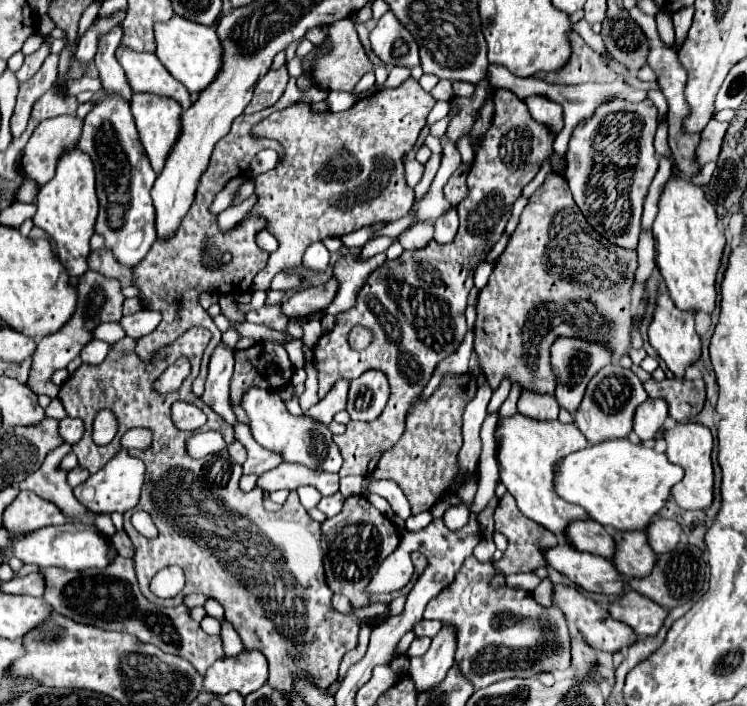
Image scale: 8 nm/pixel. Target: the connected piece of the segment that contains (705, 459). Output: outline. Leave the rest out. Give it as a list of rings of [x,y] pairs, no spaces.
[[[676,423],[672,429],[664,429],[664,441],[666,441],[666,457],[680,465],[684,469],[684,479],[672,487],[672,497],[674,501],[682,507],[682,509],[706,509],[710,507],[712,499],[714,499],[714,471],[712,471],[712,447],[714,447],[714,439],[708,427],[700,425],[700,423]]]

